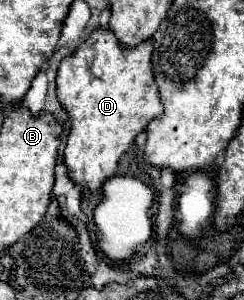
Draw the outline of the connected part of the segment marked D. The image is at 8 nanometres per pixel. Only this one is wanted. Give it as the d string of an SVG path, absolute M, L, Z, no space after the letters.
M97 28L85 38L83 44L75 48L71 56L61 60L57 72L57 96L71 118L71 132L63 156L69 168L69 176L75 184L81 184L89 190L99 190L103 182L115 174L117 160L133 144L135 136L143 132L155 116L163 112L159 90L153 78L151 54L153 54L153 38L145 40L145 44L125 48L115 38L111 28Z

